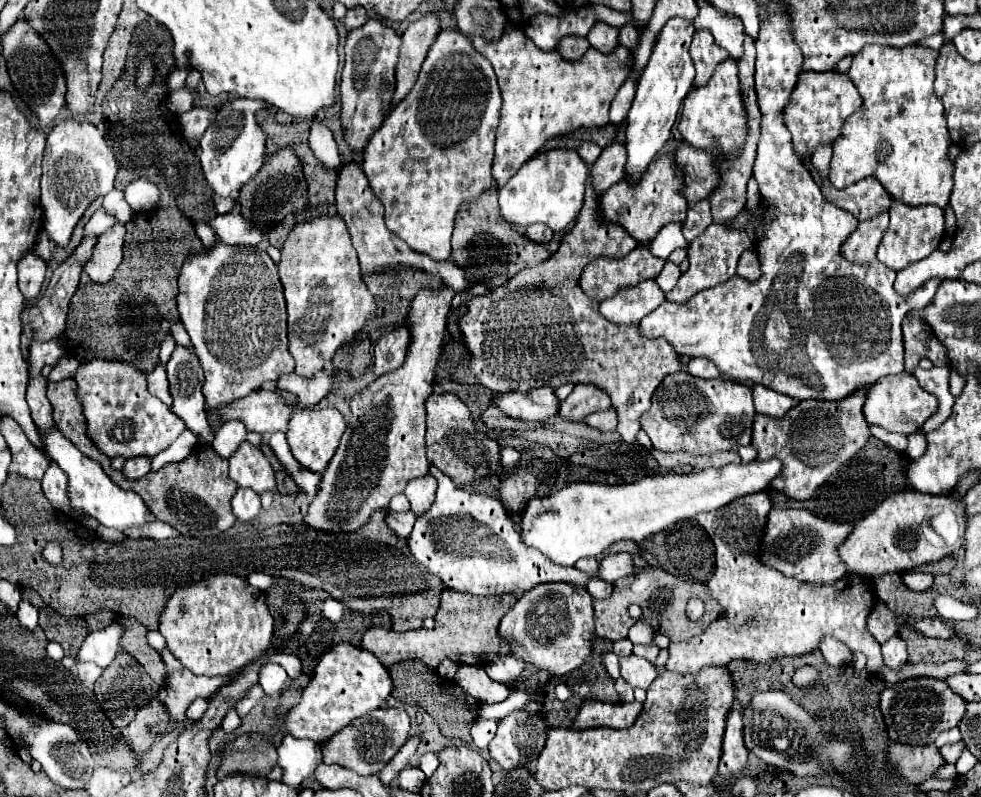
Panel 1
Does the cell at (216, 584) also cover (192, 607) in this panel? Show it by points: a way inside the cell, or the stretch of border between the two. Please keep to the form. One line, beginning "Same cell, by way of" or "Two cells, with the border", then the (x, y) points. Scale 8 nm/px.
Same cell, by way of (206, 594)

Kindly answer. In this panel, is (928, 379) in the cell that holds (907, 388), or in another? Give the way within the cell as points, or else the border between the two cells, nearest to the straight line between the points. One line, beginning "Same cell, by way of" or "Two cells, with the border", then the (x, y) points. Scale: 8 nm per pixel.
Two cells, with the border (910, 373), (919, 382), (920, 388), (925, 389), (928, 394), (932, 393), (932, 396), (935, 396), (936, 400), (938, 400), (938, 408), (923, 425)

